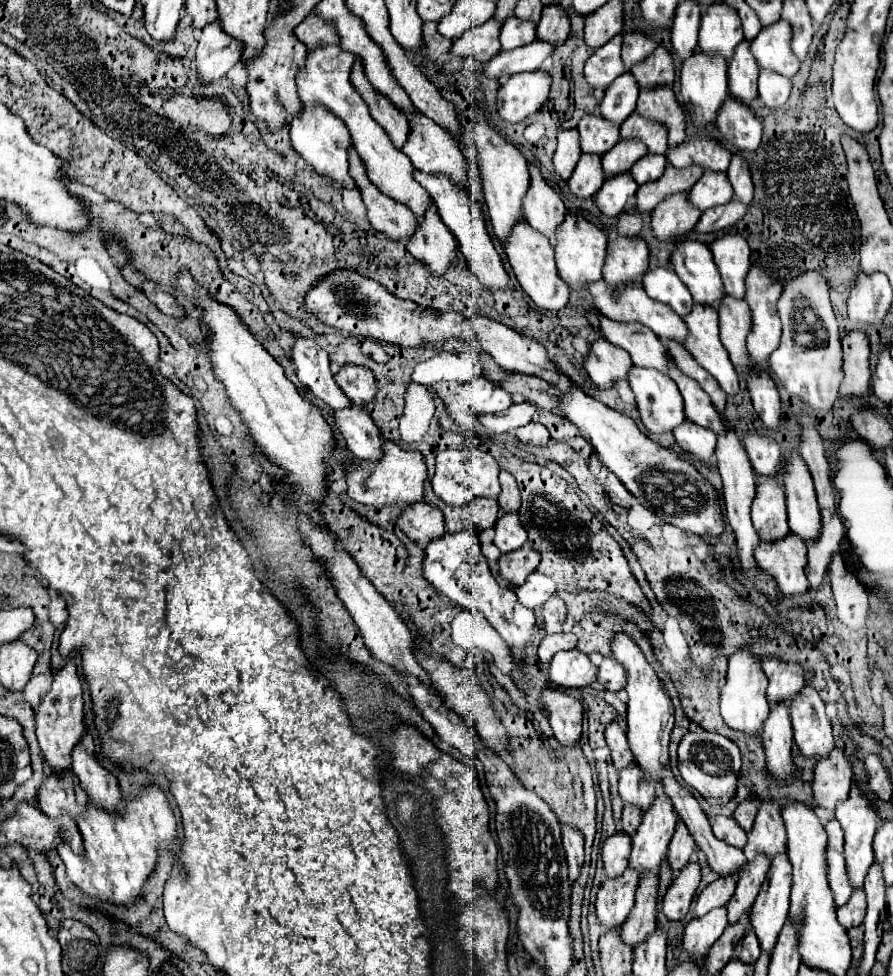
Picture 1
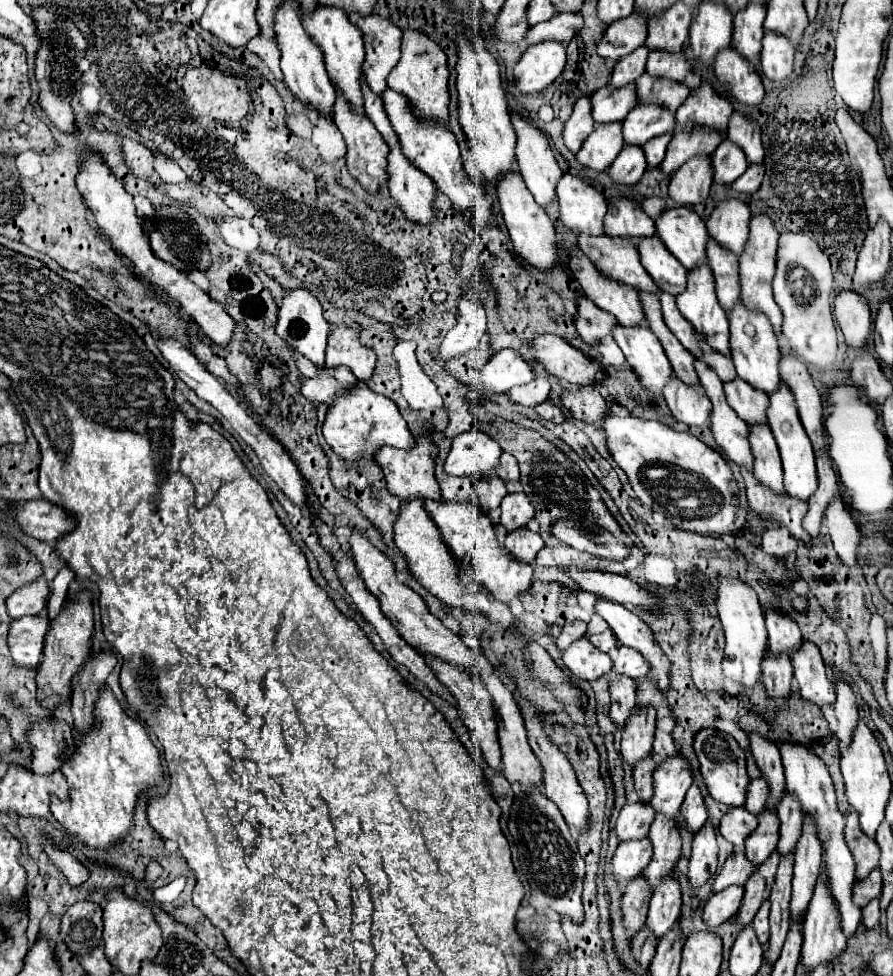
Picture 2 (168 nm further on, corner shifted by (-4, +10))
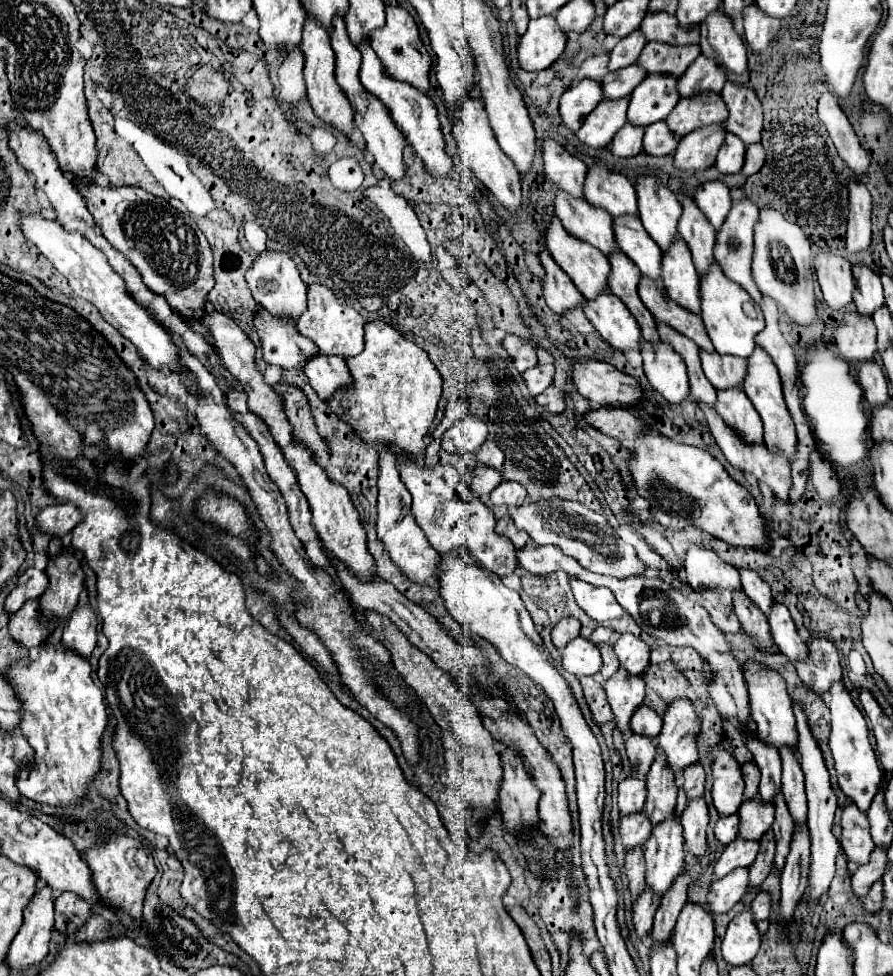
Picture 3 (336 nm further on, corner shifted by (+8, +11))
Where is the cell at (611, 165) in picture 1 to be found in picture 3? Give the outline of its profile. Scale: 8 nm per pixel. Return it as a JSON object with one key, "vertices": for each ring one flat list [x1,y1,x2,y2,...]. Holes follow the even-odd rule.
{"vertices":[[650,73,632,93,628,107,628,121,648,127,668,117,678,103,676,79,666,73]]}

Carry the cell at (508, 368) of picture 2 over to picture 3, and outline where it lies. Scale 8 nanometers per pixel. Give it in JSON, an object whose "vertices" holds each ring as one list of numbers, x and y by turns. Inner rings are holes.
{"vertices":[[506,335,504,337,504,347,512,355,514,365,520,373,524,373,524,371,532,369,534,365,538,365,538,349,528,339,518,337,518,335]]}

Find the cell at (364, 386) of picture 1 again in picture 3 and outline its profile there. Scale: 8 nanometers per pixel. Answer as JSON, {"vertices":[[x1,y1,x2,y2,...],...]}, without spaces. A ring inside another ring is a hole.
{"vertices":[[308,285,308,307,298,321,298,329,310,337,322,353,350,357,362,353,364,349,364,319,352,307,342,305,334,291,326,285]]}

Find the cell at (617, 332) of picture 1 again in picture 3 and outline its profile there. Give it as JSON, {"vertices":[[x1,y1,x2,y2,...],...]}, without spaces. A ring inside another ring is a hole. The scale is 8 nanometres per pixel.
{"vertices":[[554,215,548,229,546,229,546,247,552,253,554,261,562,267,562,271,574,281,574,285,580,289,580,293,586,299,594,299,598,293,602,293,608,287,608,275,610,275,610,263,608,259,598,253,598,249,594,249,590,243,580,241,578,237,570,235,562,223,558,221,558,217]]}

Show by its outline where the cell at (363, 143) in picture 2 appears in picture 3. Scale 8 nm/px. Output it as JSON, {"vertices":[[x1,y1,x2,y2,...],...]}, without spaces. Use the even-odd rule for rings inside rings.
{"vertices":[[306,17,306,23,302,29,300,51,304,53,304,81,306,81,308,101,314,109,314,113,350,137,354,131,354,111,352,111,350,103,346,101,346,95,342,93,342,89,334,81,334,51,330,49,328,31,314,17]]}

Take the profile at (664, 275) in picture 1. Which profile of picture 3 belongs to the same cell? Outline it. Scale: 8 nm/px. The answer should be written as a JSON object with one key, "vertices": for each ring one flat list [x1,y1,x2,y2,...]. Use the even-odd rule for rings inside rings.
{"vertices":[[638,215,614,217,612,229,618,247,638,265,640,273,650,279,660,277,662,249,658,249,658,245,650,241,650,235,646,233,646,229,642,229,640,217]]}

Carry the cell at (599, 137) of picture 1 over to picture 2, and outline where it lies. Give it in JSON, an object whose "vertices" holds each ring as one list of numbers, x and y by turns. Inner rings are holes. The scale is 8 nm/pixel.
{"vertices":[[604,86,592,94,594,124,622,122,632,108,634,108,634,86,624,86,622,90]]}

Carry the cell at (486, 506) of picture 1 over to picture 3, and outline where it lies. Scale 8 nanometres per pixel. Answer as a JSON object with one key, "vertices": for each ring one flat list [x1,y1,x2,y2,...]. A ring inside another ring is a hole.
{"vertices":[[478,465,478,467,472,471,470,487,472,487,472,491,474,491,478,497,484,497,484,495,488,495,500,481,502,481,502,473,500,473,500,471,490,469,490,467,484,467,484,465]]}

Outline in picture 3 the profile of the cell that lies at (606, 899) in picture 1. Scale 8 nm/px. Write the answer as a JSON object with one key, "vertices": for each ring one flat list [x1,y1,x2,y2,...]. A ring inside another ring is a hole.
{"vertices":[[644,811,630,813,620,819,620,835,626,849,644,845,644,841,650,837,650,831,652,831,652,823]]}

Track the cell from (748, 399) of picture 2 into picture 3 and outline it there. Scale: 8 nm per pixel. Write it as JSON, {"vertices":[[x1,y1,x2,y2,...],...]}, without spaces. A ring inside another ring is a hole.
{"vertices":[[700,351,700,359,704,375,716,389,730,389,742,385,746,375,746,359,734,355,720,355,716,351]]}

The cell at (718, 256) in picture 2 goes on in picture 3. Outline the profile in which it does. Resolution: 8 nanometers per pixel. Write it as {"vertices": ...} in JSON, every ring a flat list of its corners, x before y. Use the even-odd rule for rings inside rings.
{"vertices":[[684,195,682,199,682,215,678,221,678,233,688,243,696,271,702,275,714,261,712,249,716,241,716,229,710,225,710,221,702,215,698,205,688,195]]}

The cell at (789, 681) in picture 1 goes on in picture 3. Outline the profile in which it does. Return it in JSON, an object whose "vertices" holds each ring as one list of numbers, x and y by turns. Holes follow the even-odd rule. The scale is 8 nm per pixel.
{"vertices":[[740,569,740,583,742,589,746,591,746,595,764,611,770,611,772,605,772,593,770,593,770,585,756,573,750,569]]}

